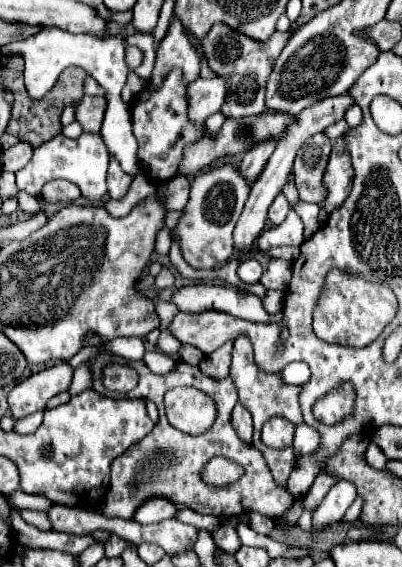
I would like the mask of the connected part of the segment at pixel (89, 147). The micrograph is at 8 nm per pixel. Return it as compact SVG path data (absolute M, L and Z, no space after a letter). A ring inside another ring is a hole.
M60 133L34 149L34 157L30 159L30 163L16 173L16 185L18 189L30 195L38 195L44 183L52 179L66 179L78 185L82 197L92 203L106 195L106 171L108 171L108 149L100 133L82 133L78 139L68 139L66 135Z

